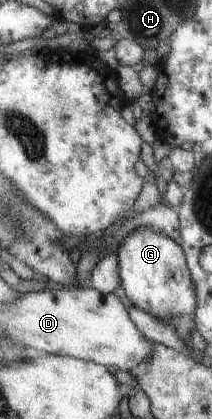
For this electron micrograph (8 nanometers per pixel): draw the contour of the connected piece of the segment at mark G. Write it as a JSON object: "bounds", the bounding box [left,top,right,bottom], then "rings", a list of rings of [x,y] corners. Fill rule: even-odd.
{"bounds":[115,228,195,324],"rings":[[[134,228],[123,237],[115,254],[119,285],[132,305],[163,324],[169,323],[169,319],[176,316],[188,316],[193,319],[195,293],[179,244],[155,229]]]}

